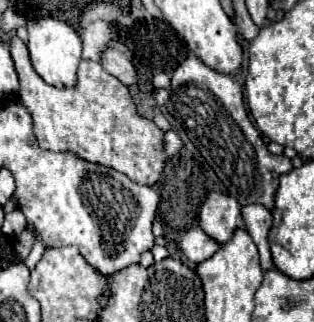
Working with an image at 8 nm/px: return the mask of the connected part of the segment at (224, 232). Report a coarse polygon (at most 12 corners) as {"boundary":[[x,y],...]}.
{"boundary":[[209,192],[199,228],[219,244],[245,228],[233,196]]}

